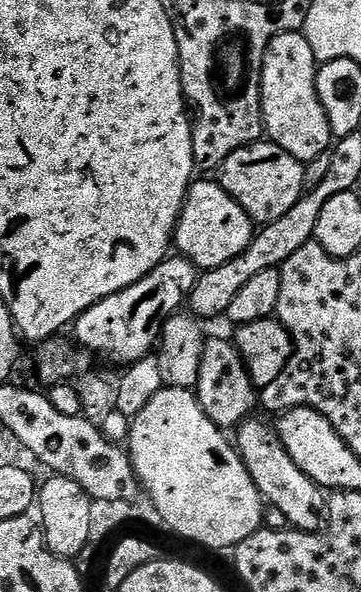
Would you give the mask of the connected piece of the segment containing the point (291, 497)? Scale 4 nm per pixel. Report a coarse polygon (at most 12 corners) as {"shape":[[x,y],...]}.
{"shape":[[247,419],[236,448],[287,526],[317,532],[327,494],[275,426]]}

